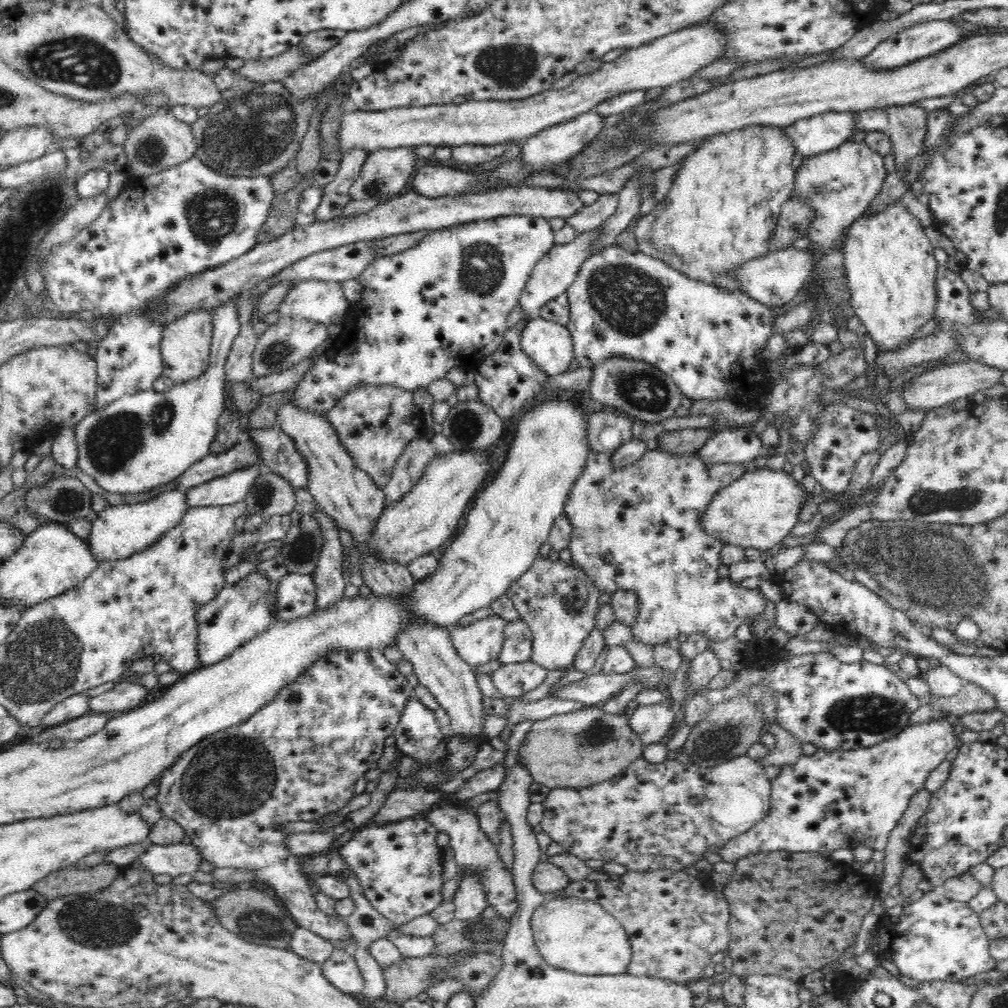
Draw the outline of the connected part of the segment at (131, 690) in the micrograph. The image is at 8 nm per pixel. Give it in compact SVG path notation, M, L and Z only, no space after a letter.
M129 681L115 683L111 690L90 698L90 713L134 710L145 704L148 689Z

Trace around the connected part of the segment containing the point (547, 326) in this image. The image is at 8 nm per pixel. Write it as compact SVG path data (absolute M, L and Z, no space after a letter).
M529 319L521 333L521 348L546 375L558 376L569 370L574 346L566 326L544 320Z

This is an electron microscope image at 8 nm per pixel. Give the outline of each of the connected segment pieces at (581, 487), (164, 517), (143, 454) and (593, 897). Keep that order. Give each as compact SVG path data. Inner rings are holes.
M659 447L656 449L648 449L640 460L636 460L630 466L618 466L618 468L614 468L610 454L594 451L588 452L586 468L580 474L580 478L576 480L577 482L572 488L564 509L564 514L573 526L568 549L571 552L572 563L578 567L582 567L584 573L592 579L592 584L596 585L602 593L614 593L616 591L634 591L636 593L636 597L640 601L640 610L638 610L636 624L632 624L630 627L633 628L633 634L637 642L652 646L668 645L670 640L677 639L680 634L690 635L693 633L702 633L710 639L710 642L718 643L730 637L735 637L738 626L746 622L746 618L754 619L756 616L760 616L760 614L763 614L763 617L771 614L772 605L759 588L748 589L742 587L739 583L734 583L729 577L721 578L718 575L718 566L721 564L720 555L724 544L721 540L716 540L709 534L706 534L701 527L700 521L705 509L708 508L708 504L711 504L712 498L716 496L716 492L720 488L724 488L728 484L732 484L732 482L738 480L748 469L749 466L743 463L704 462L699 457L699 453L674 456L669 452L664 452Z
M168 490L158 494L149 502L139 504L122 504L111 506L98 513L97 519L92 522L88 545L96 559L100 561L125 559L135 552L142 552L145 548L156 544L156 541L172 530L184 518L189 509L186 497L187 492L182 490Z
M232 296L230 302L210 309L212 311L211 358L208 370L196 379L184 384L175 384L167 392L156 390L143 391L127 395L106 408L98 408L93 414L76 424L76 443L78 443L77 466L84 474L92 476L105 491L116 494L139 494L150 492L161 485L172 482L177 476L184 474L192 465L210 455L210 446L216 437L218 424L225 407L225 363L234 344L240 322L238 308Z
M656 870L646 872L627 871L618 880L582 880L571 882L564 890L554 892L551 897L574 897L590 900L600 904L606 912L615 917L628 933L632 947L631 966L628 974L672 980L677 984L689 984L704 978L704 969L713 965L712 956L716 952L728 949L731 939L729 922L731 920L731 906L723 892L714 892L706 888L698 878L686 872L672 870Z

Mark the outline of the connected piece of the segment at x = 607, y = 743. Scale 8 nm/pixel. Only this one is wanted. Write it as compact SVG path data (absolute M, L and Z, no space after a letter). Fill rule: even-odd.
M594 706L536 720L518 750L536 784L554 788L586 788L610 780L633 760L645 746L632 730L629 716L604 712Z

